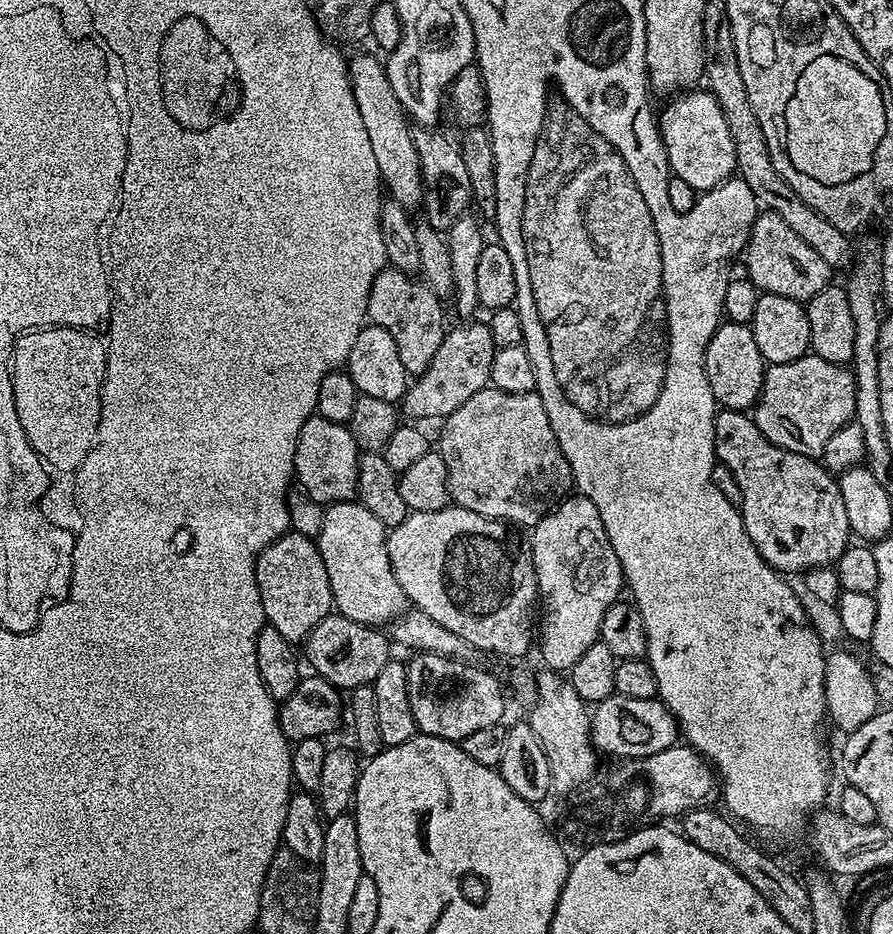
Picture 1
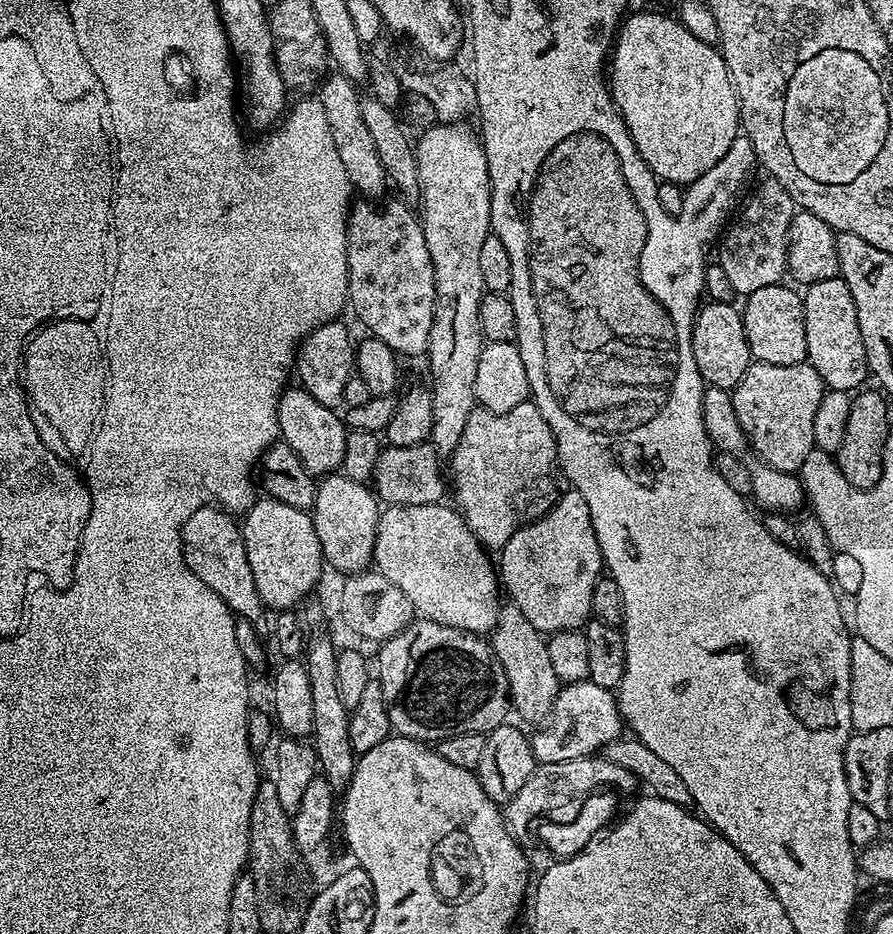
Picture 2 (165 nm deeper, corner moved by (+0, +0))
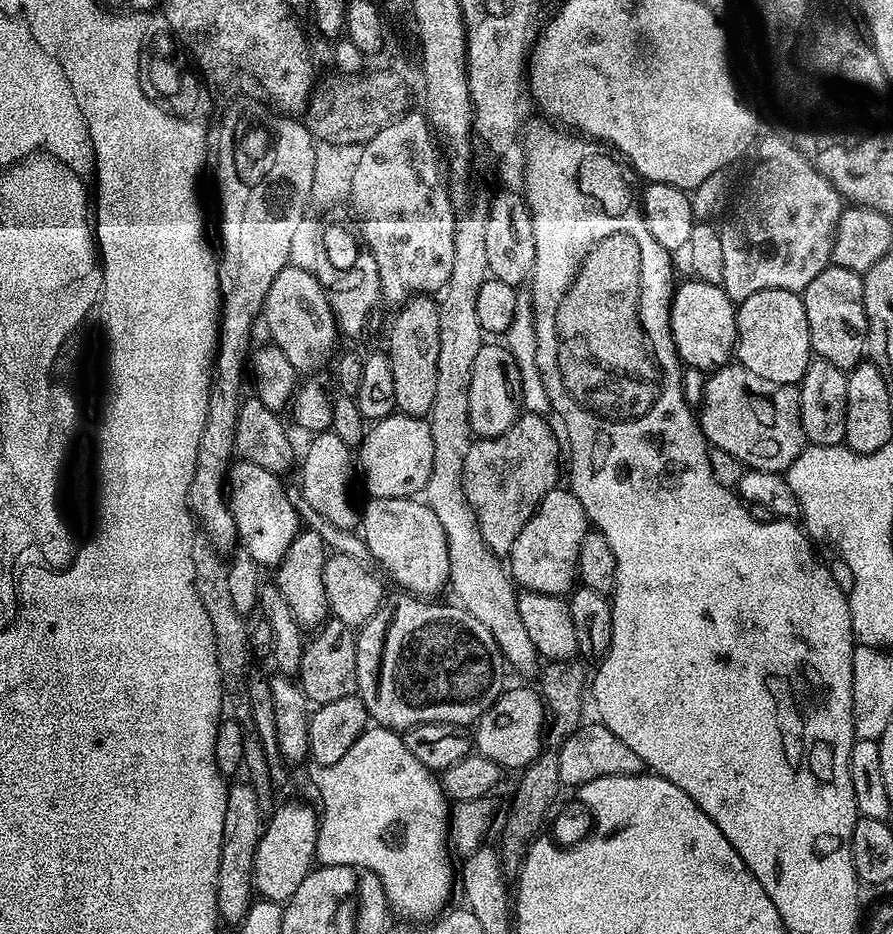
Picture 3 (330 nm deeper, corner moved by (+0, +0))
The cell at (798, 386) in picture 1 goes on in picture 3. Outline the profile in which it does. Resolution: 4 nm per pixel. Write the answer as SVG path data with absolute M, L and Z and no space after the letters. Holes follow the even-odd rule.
M729 362L716 369L703 381L703 396L698 405L698 421L700 433L704 435L712 448L726 450L734 458L738 458L745 469L787 473L788 468L798 458L798 454L806 446L802 418L800 417L800 394L791 384L771 384L758 374L750 374L738 362Z

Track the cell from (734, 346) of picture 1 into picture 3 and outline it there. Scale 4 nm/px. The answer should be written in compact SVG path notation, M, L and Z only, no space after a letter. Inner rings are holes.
M688 278L685 284L675 285L668 306L668 326L681 365L711 374L733 359L736 351L736 309L737 305L720 284Z

